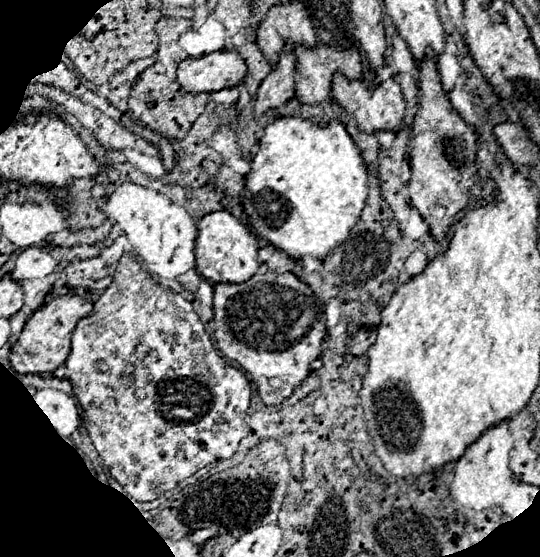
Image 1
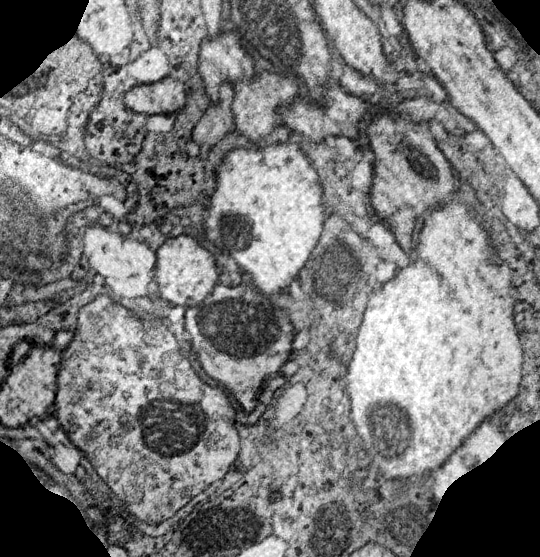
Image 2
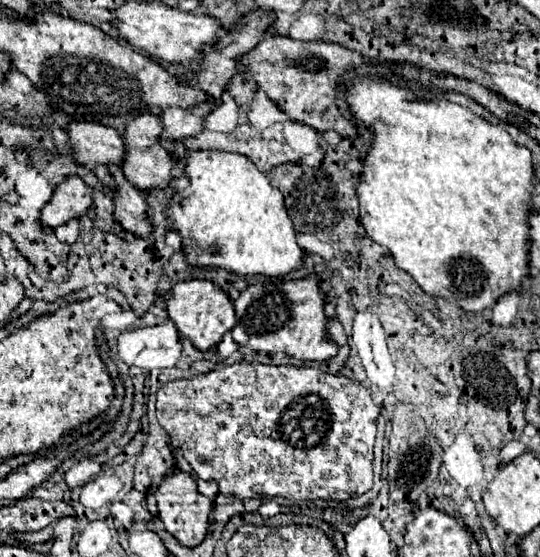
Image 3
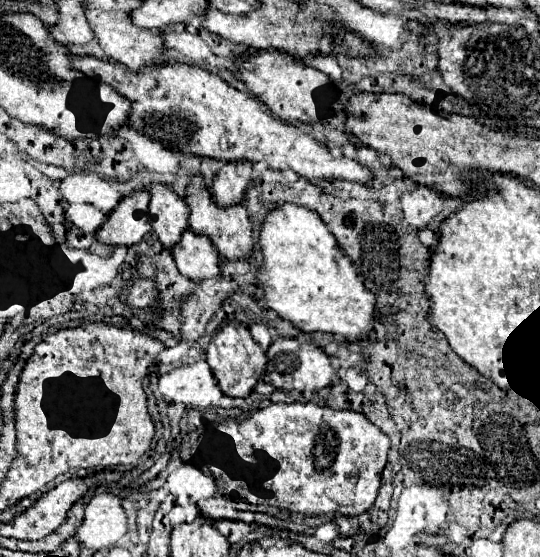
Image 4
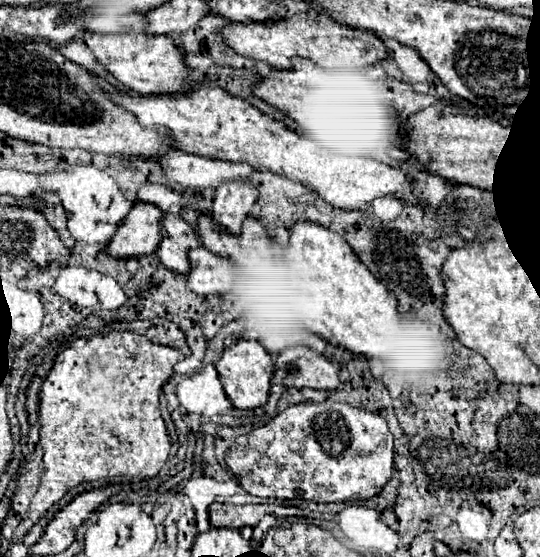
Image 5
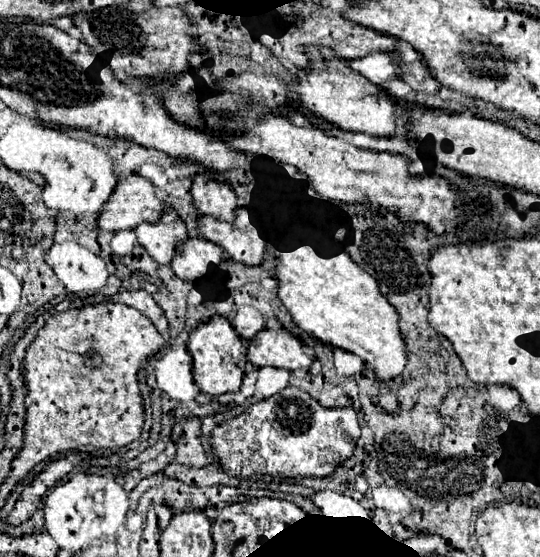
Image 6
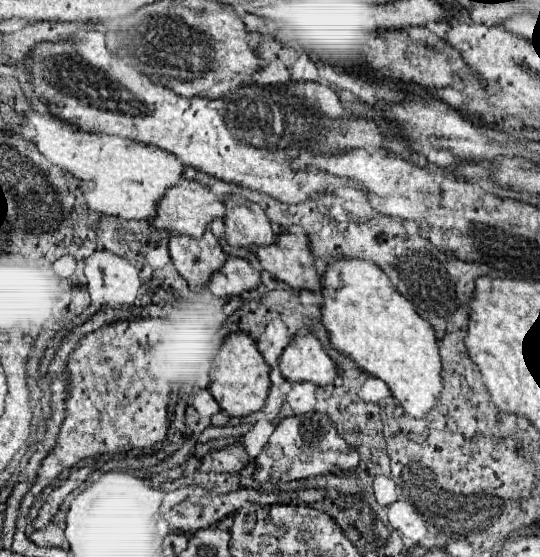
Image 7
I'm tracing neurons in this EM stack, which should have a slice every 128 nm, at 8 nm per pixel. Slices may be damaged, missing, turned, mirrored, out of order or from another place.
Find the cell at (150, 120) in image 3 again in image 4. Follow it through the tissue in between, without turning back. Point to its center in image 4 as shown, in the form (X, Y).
(230, 230)

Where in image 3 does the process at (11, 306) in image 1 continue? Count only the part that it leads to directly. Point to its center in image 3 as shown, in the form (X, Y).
(146, 545)

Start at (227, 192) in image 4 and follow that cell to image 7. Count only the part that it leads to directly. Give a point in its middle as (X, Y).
(246, 224)

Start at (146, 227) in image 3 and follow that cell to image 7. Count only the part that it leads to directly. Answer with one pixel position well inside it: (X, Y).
(238, 275)

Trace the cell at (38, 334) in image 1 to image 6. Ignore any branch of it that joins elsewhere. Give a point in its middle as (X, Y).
(187, 546)

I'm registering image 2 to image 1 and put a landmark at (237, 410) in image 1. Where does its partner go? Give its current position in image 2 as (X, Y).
(227, 424)

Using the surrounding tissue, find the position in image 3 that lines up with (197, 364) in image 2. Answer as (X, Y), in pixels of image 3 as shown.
(276, 360)

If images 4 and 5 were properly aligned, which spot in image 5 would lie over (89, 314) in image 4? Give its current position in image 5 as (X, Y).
(93, 329)

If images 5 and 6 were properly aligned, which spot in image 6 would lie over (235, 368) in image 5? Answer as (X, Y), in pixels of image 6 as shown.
(205, 349)

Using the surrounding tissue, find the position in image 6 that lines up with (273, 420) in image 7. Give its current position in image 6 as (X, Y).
(251, 406)

